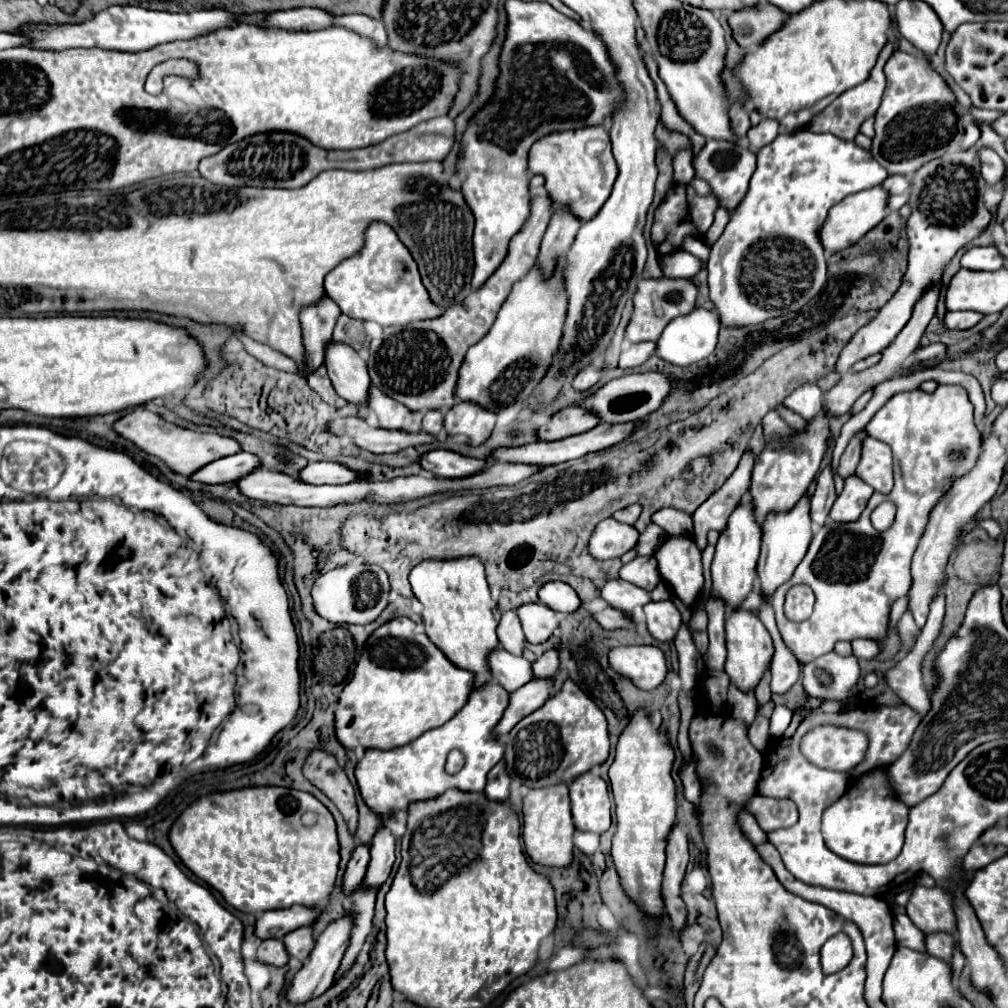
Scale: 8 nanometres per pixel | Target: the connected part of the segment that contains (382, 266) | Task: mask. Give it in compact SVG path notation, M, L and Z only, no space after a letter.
M371 222L365 230L363 248L337 264L325 276L325 292L337 302L343 314L359 320L373 320L381 326L405 326L415 320L437 318L443 308L429 300L417 264L397 232L383 222Z

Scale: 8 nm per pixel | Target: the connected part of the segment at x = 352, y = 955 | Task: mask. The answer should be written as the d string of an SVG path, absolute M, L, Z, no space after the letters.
M359 884L357 892L351 892L351 896L347 896L347 900L345 900L345 910L351 916L351 940L349 940L347 952L343 954L339 970L335 974L335 982L339 978L343 978L345 972L351 970L351 966L355 964L355 960L359 956L359 950L365 944L367 934L371 932L375 896L377 896L377 892L363 892L363 884Z

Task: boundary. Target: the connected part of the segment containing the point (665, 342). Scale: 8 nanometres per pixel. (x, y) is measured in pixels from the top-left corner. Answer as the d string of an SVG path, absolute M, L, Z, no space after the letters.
M695 308L687 316L679 316L679 318L671 320L671 324L667 324L667 328L663 330L663 334L657 342L657 356L675 366L691 366L691 364L707 358L715 350L719 330L721 330L721 324L719 324L719 316L715 316L715 310Z

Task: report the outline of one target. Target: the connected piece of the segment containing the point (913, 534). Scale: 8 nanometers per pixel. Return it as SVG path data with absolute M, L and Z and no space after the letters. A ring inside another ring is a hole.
M941 384L933 394L911 390L891 396L871 418L867 432L893 450L893 474L897 482L891 494L883 496L875 492L859 520L851 524L827 520L813 536L791 580L773 592L777 628L799 664L831 652L839 640L879 640L885 636L891 604L911 588L911 558L927 524L929 510L955 478L973 468L981 448L981 432L973 424L973 404L967 398L967 390L959 384ZM887 500L897 506L897 514L891 528L879 532L871 526L869 514ZM793 584L809 584L817 596L811 618L803 622L789 622L783 614L785 592Z

